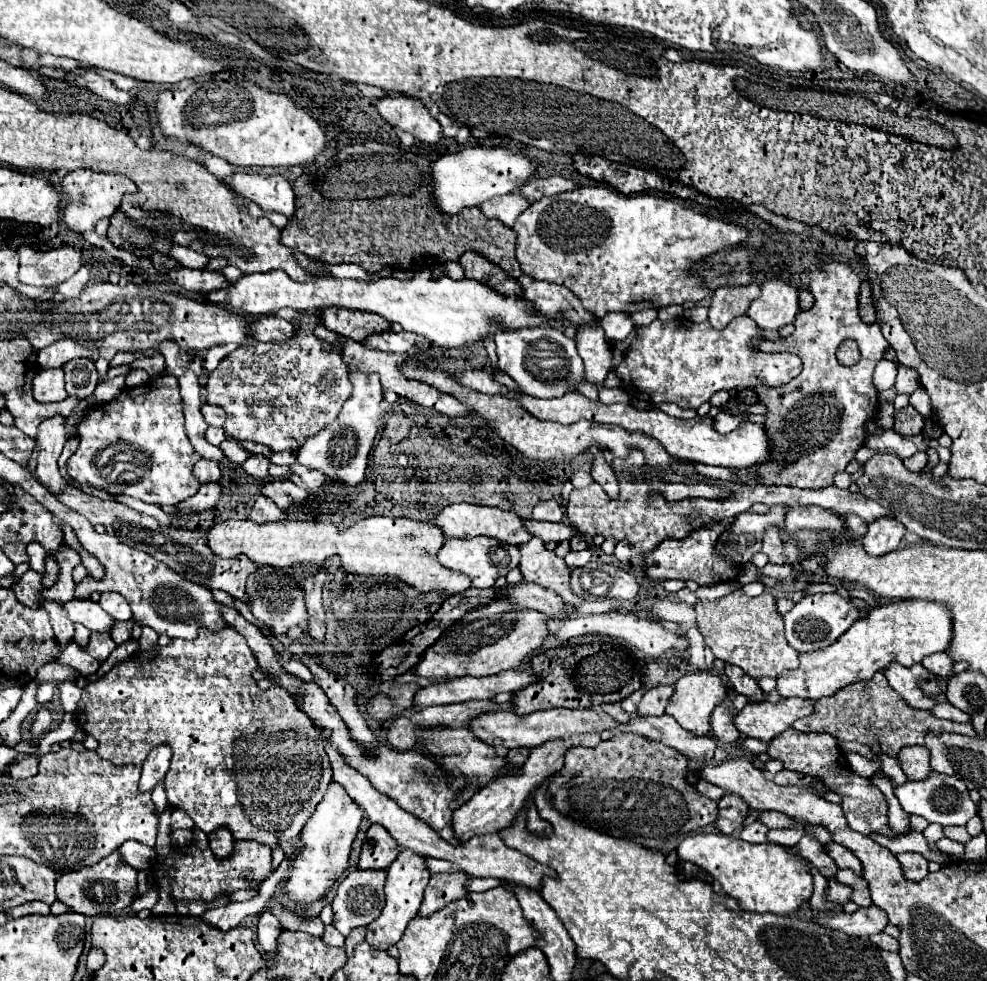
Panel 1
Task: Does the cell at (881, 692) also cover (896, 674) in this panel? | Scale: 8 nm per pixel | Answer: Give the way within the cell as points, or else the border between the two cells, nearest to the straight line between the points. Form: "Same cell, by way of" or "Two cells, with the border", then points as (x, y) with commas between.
Two cells, with the border (883, 672), (889, 685), (905, 699), (908, 706), (915, 709), (928, 710)

